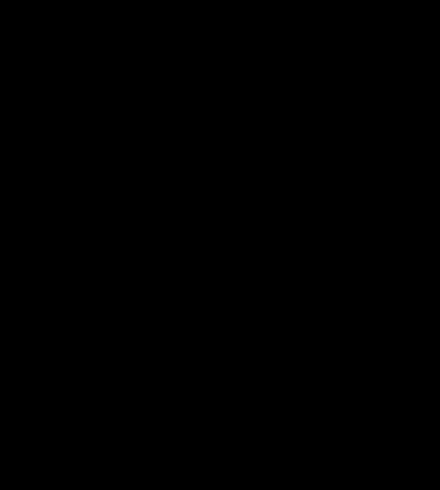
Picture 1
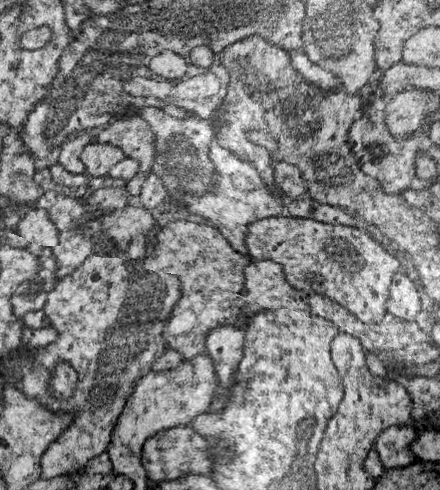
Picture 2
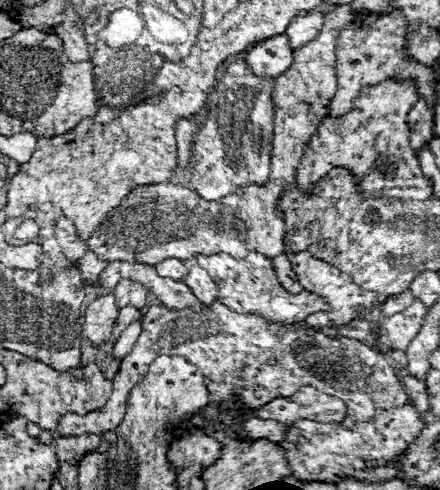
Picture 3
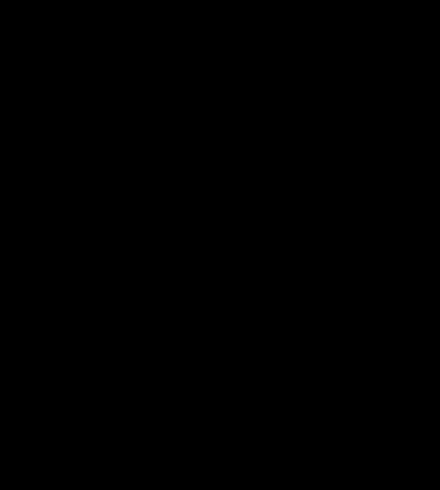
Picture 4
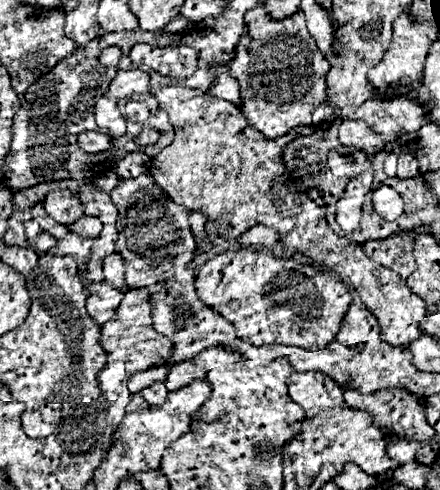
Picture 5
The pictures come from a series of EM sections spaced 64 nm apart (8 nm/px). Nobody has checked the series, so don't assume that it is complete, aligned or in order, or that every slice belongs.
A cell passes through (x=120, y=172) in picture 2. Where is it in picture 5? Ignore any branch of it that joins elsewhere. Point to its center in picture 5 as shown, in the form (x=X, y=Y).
(x=86, y=225)

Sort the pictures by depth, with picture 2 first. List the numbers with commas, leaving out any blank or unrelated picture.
2, 5, 3

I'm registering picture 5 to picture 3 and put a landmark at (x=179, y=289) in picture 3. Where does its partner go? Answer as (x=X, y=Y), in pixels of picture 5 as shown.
(x=92, y=285)

